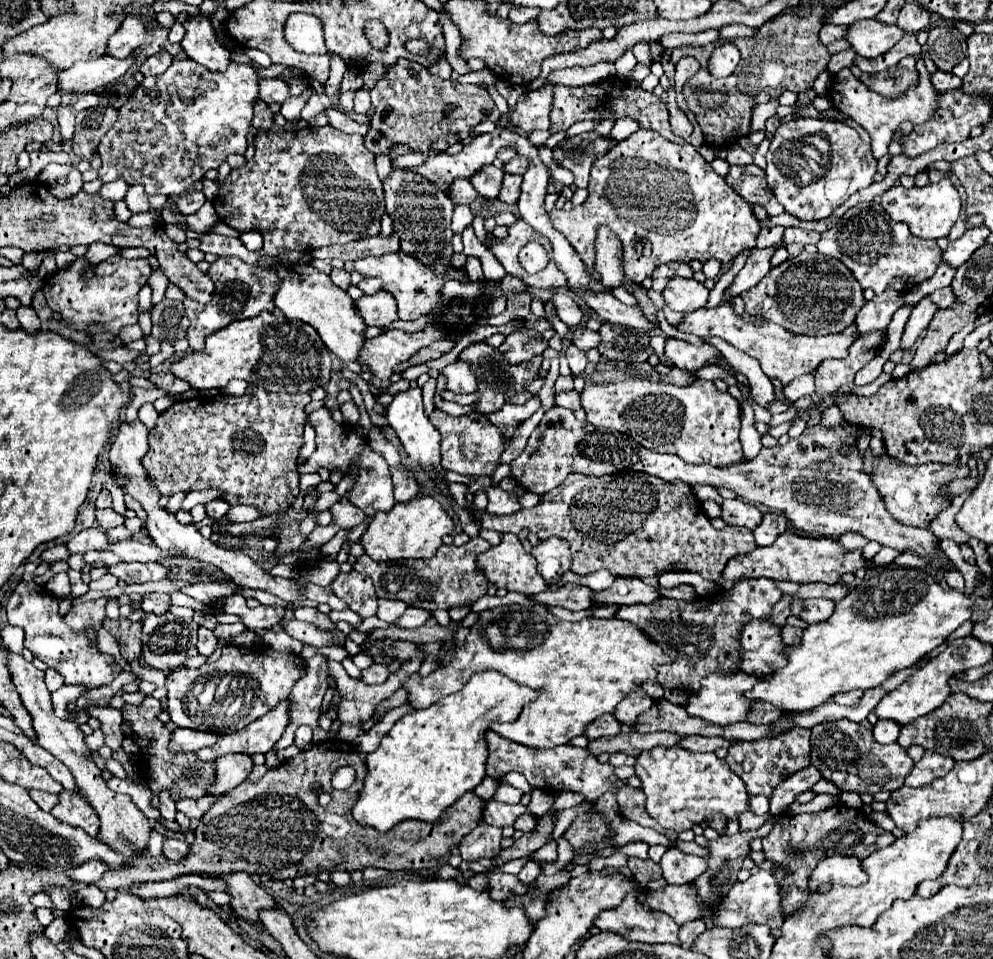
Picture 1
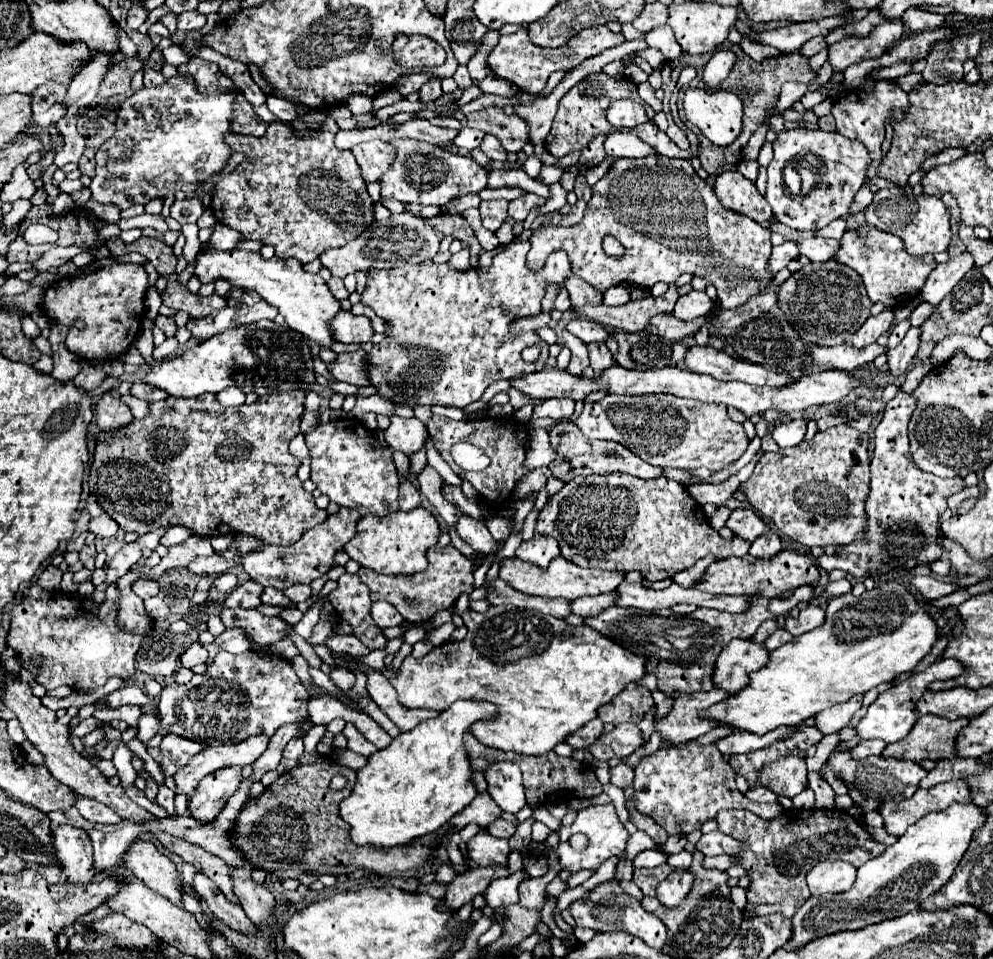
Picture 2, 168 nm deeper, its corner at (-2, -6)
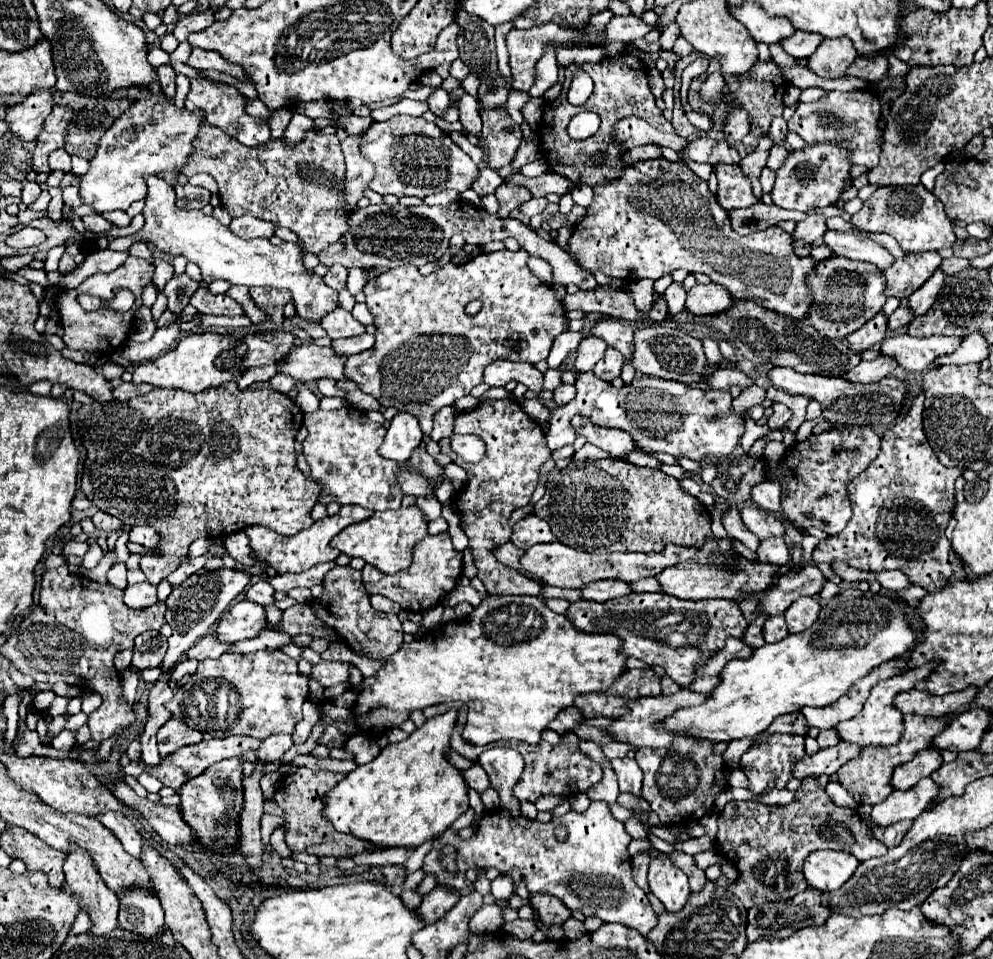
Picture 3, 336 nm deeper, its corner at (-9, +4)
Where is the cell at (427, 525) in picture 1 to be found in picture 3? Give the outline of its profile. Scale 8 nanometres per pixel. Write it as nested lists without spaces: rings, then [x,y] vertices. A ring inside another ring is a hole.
[[[408,506],[398,510],[374,512],[374,516],[370,516],[368,520],[346,526],[338,536],[334,536],[332,544],[350,558],[360,556],[364,562],[376,566],[378,570],[386,574],[396,574],[412,564],[414,544],[426,536],[428,536],[428,520],[424,518],[418,506]]]

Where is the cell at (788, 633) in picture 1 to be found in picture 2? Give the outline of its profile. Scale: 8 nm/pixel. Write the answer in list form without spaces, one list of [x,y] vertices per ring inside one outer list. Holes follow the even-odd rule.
[[[777,628],[777,630],[765,640],[765,648],[771,652],[771,650],[775,650],[775,648],[779,648],[779,646],[791,642],[791,640],[793,640],[793,636],[791,636],[789,632],[785,632],[783,628]]]

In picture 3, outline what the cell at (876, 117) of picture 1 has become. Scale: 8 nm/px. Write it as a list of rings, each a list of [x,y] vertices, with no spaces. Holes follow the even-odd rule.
[[[866,90],[828,92],[828,96],[818,102],[798,102],[794,116],[788,120],[788,128],[800,134],[806,142],[828,138],[848,144],[854,150],[854,164],[862,164],[868,170],[878,164],[884,142],[884,130],[880,128],[880,100],[876,94],[866,94]]]

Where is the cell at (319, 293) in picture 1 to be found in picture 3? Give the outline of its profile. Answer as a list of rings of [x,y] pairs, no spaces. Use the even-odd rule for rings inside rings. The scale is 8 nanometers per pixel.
[[[146,176],[146,184],[148,184],[148,196],[146,196],[146,206],[142,210],[144,218],[146,218],[146,224],[144,224],[144,228],[140,232],[132,234],[136,242],[138,240],[140,242],[150,242],[158,250],[162,250],[166,254],[172,254],[172,256],[182,254],[186,260],[190,260],[190,262],[194,262],[194,264],[200,266],[204,282],[226,280],[230,284],[244,284],[248,288],[252,288],[252,286],[286,288],[286,290],[292,292],[292,300],[294,300],[298,316],[304,322],[310,322],[310,324],[318,324],[328,312],[332,312],[338,306],[338,294],[332,288],[328,288],[320,276],[316,276],[312,270],[304,268],[304,264],[302,264],[302,248],[298,244],[294,244],[294,242],[282,242],[280,246],[274,246],[268,238],[242,240],[236,234],[232,234],[228,226],[222,226],[216,218],[202,214],[202,210],[188,210],[188,212],[180,210],[174,204],[174,188],[168,182],[164,182],[162,178],[158,178],[158,176]]]

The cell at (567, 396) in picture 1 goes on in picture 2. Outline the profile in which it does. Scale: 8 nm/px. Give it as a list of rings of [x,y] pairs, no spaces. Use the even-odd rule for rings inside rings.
[[[549,398],[541,404],[535,406],[535,414],[533,414],[533,420],[535,418],[553,418],[553,420],[559,420],[559,418],[569,418],[575,410],[575,402],[571,402],[571,398]]]

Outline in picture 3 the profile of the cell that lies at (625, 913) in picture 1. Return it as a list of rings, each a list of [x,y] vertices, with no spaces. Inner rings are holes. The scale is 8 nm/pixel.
[[[490,748],[482,752],[478,764],[486,770],[502,804],[480,820],[478,834],[470,840],[460,840],[456,832],[446,830],[438,842],[434,842],[432,852],[424,858],[422,870],[426,874],[436,874],[438,884],[442,886],[450,886],[460,894],[470,894],[474,892],[474,884],[466,878],[468,868],[494,866],[500,872],[520,868],[530,894],[552,894],[570,910],[580,910],[584,916],[596,916],[602,922],[620,922],[642,934],[648,934],[658,924],[658,914],[646,900],[646,892],[632,880],[630,856],[626,852],[632,836],[626,832],[624,822],[612,816],[606,802],[590,802],[588,810],[582,814],[570,810],[560,818],[552,818],[548,824],[540,824],[538,820],[528,820],[520,814],[520,802],[512,793],[524,768],[519,752],[512,748]],[[556,826],[566,826],[566,840],[560,842],[556,838]],[[444,846],[456,848],[456,872],[448,872],[440,862]]]

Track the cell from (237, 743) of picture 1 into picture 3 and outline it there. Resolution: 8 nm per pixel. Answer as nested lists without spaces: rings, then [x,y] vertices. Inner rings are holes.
[[[230,736],[230,738],[212,738],[212,740],[202,740],[198,744],[180,748],[178,752],[174,752],[174,756],[168,756],[166,760],[162,760],[156,768],[148,768],[148,772],[152,776],[156,776],[164,786],[170,786],[174,790],[180,790],[188,780],[200,776],[208,766],[226,760],[226,758],[234,758],[234,756],[242,756],[246,752],[258,752],[260,744],[264,740],[258,738],[250,738],[250,736]]]

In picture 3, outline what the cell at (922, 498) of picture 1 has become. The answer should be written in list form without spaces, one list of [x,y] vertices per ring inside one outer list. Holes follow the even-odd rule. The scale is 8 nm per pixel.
[[[918,392],[904,420],[897,421],[884,432],[880,456],[858,478],[850,482],[850,500],[854,500],[854,514],[840,534],[830,536],[826,542],[820,542],[816,546],[816,550],[812,552],[812,560],[816,564],[832,564],[834,560],[842,560],[858,570],[902,570],[908,574],[912,584],[920,584],[928,592],[940,592],[950,584],[952,578],[966,578],[960,558],[954,554],[950,542],[944,536],[954,510],[954,482],[958,476],[962,476],[962,470],[938,464],[938,458],[934,456],[923,430],[924,401],[924,392]]]

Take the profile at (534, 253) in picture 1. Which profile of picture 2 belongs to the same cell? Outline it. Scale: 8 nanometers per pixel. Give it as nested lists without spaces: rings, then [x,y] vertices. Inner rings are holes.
[[[647,156],[647,158],[619,158],[619,160],[615,160],[615,164],[609,168],[609,172],[607,172],[607,174],[593,186],[593,196],[591,196],[591,200],[587,202],[585,218],[583,218],[581,224],[577,224],[577,226],[573,226],[573,228],[563,228],[563,226],[537,228],[537,230],[533,232],[533,236],[529,238],[529,242],[531,242],[531,250],[529,250],[529,254],[527,254],[527,264],[529,264],[531,270],[535,270],[535,272],[541,270],[543,264],[545,264],[545,260],[547,260],[551,252],[555,252],[555,250],[563,250],[563,252],[569,254],[569,262],[571,262],[571,270],[573,270],[573,274],[581,276],[585,282],[589,282],[589,284],[591,284],[593,288],[597,288],[599,292],[605,292],[607,288],[617,286],[617,284],[623,284],[623,282],[627,282],[627,284],[637,284],[637,286],[641,286],[641,288],[647,290],[647,288],[651,288],[651,286],[657,284],[657,282],[673,284],[681,274],[687,272],[687,274],[693,274],[693,276],[701,276],[701,278],[705,278],[709,284],[713,284],[713,286],[717,288],[717,300],[719,300],[719,306],[729,310],[729,308],[735,308],[735,306],[743,306],[743,302],[747,302],[751,296],[755,296],[755,294],[759,294],[761,290],[765,290],[765,286],[773,280],[773,274],[767,274],[767,258],[771,256],[771,248],[773,248],[773,246],[771,246],[771,232],[769,232],[769,228],[763,228],[761,224],[757,224],[755,220],[743,216],[743,214],[725,210],[725,208],[721,206],[721,202],[717,200],[713,188],[711,188],[705,180],[701,180],[701,178],[695,174],[691,162],[689,162],[689,160],[683,160],[683,158]],[[605,236],[615,236],[615,238],[623,244],[625,254],[623,254],[621,258],[607,256],[607,254],[603,252],[601,242],[603,242]]]

